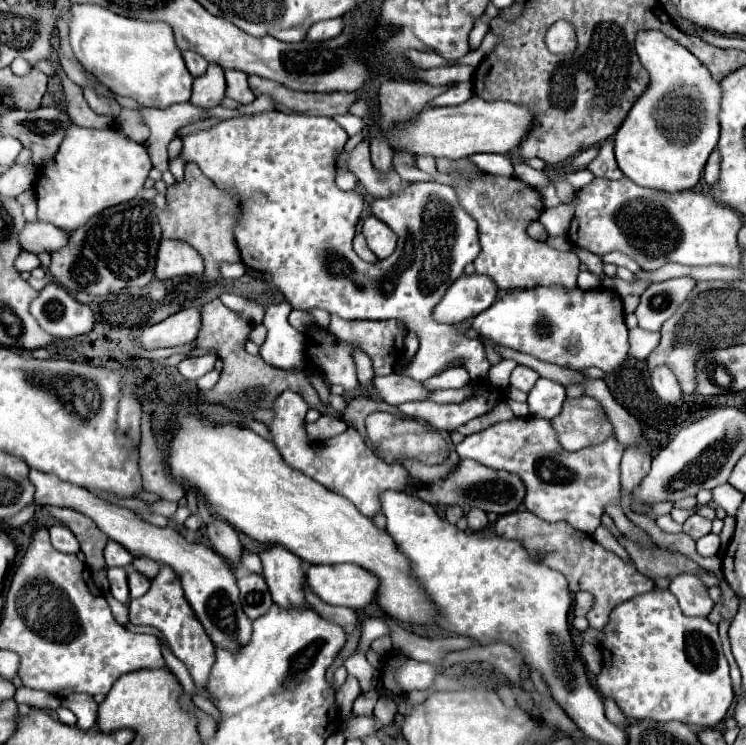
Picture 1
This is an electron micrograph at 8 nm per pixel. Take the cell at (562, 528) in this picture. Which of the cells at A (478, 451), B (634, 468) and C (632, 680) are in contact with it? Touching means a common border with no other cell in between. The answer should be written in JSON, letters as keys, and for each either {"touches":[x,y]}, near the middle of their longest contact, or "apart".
{"A":{"touches":[567,522]},"B":"apart","C":{"touches":[624,602]}}

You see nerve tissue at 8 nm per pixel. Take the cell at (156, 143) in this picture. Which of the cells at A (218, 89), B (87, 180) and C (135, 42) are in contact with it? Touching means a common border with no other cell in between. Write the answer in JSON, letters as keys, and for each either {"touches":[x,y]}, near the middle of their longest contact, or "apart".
{"A":{"touches":[197,105]},"B":{"touches":[148,155]},"C":{"touches":[166,107]}}

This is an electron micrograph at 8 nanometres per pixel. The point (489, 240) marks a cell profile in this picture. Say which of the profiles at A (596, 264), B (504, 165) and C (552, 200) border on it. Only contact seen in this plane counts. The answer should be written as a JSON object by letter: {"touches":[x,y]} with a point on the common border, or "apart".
{"A":{"touches":[577,257]},"B":{"touches":[496,174]},"C":{"touches":[541,197]}}

